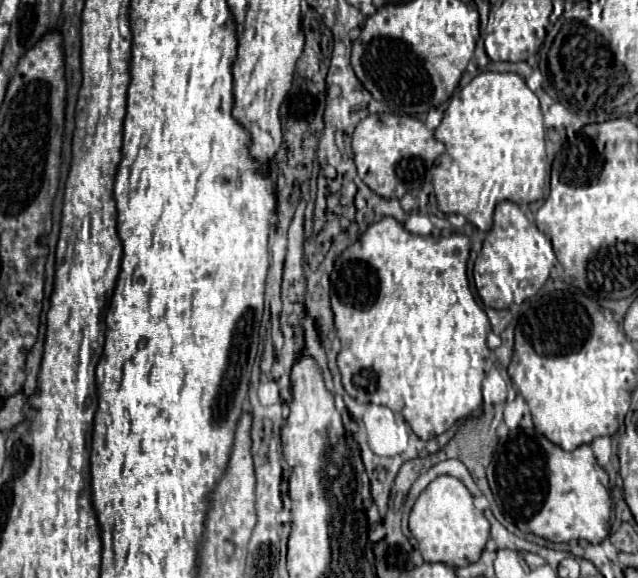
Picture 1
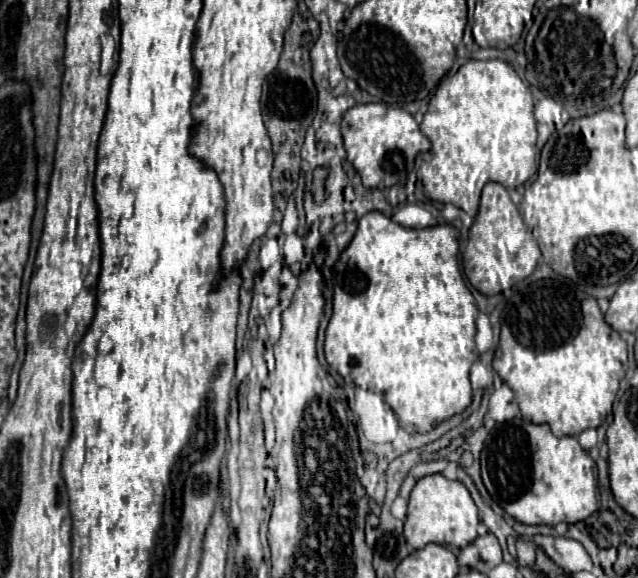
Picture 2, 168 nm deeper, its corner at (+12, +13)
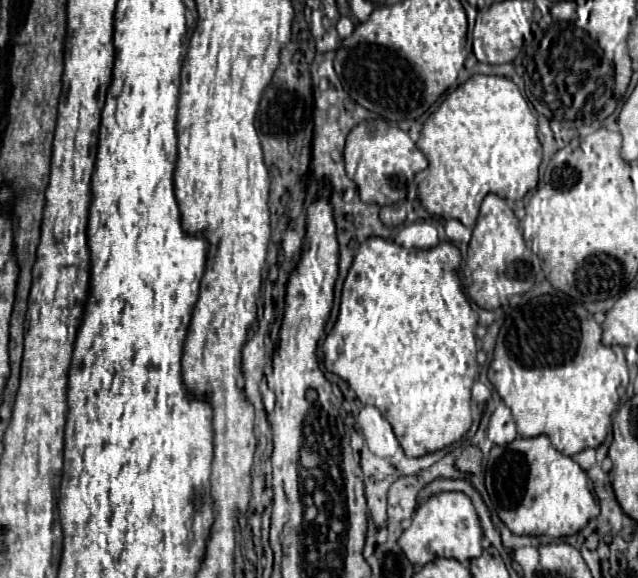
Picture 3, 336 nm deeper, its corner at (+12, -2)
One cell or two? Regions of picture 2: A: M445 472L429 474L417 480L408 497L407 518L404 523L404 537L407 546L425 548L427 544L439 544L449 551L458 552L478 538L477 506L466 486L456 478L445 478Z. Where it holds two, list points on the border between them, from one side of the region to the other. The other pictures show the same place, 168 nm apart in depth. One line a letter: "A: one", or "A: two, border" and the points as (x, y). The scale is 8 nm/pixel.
A: one

